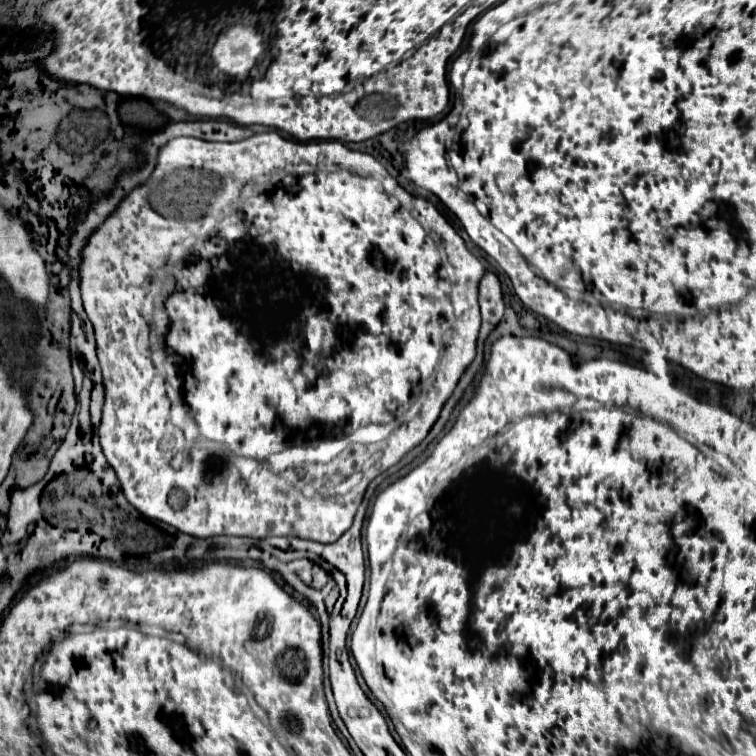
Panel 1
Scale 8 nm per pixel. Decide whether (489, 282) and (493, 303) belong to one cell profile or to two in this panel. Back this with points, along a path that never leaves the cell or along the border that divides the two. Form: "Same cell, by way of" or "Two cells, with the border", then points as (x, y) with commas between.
Same cell, by way of (494, 293)

